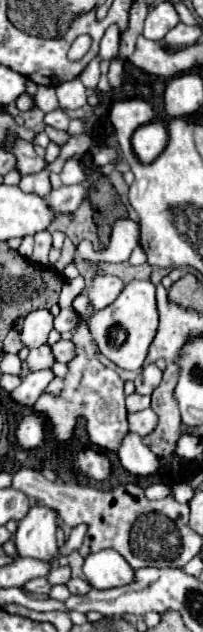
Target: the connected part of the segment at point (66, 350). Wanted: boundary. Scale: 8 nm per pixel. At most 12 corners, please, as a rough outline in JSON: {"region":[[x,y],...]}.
{"region":[[58,341],[52,349],[54,359],[68,363],[72,357],[72,343]]}

